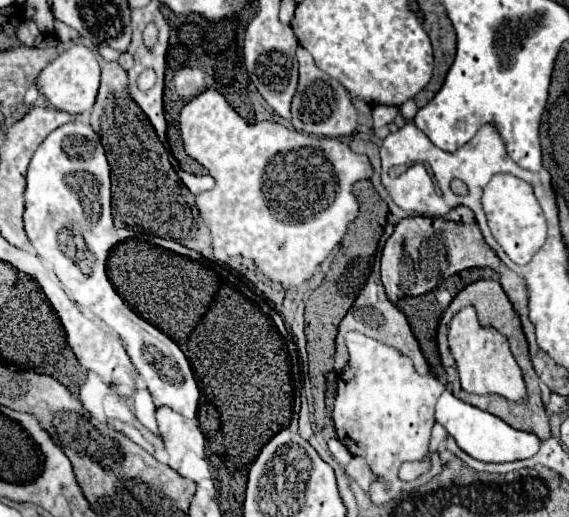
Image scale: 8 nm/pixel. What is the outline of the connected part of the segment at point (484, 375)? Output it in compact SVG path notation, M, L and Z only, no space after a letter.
M463 307L449 325L449 347L457 361L461 389L475 395L503 395L515 403L525 403L527 387L523 371L517 365L509 341L495 327L485 327L479 323L473 307Z

